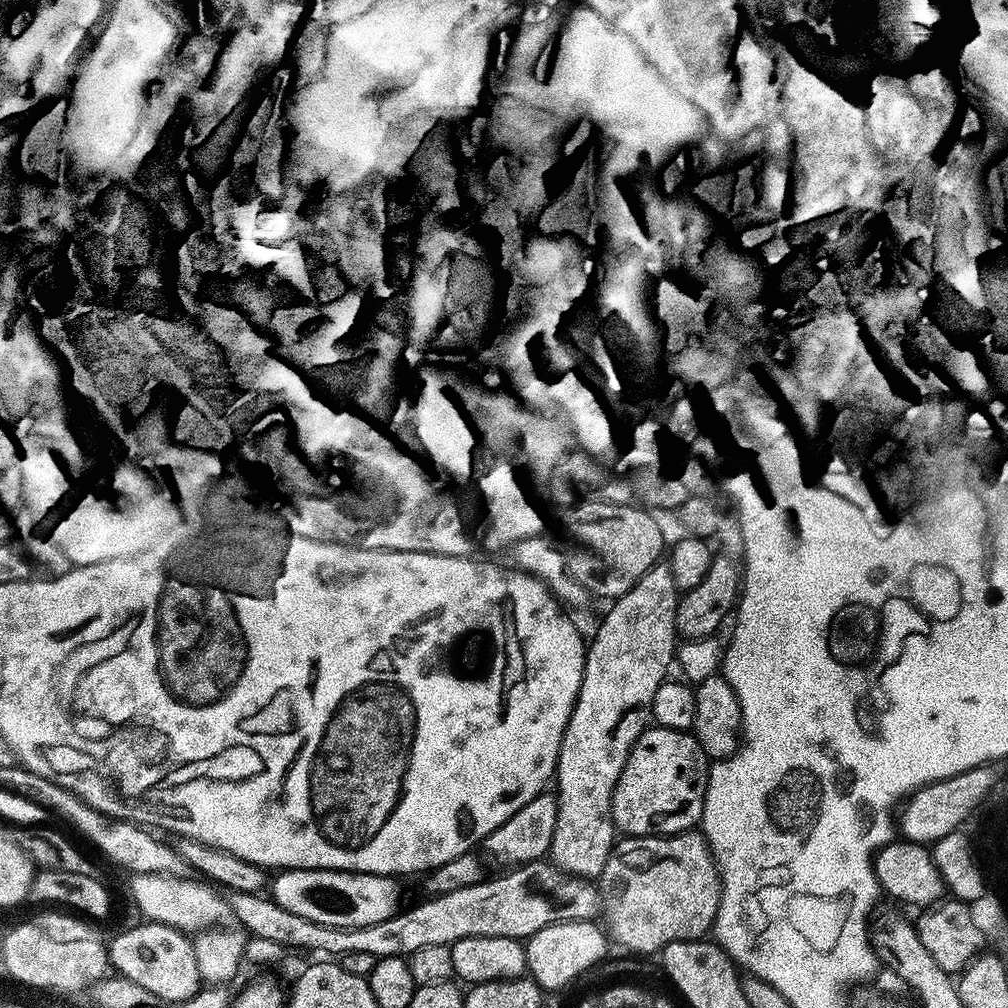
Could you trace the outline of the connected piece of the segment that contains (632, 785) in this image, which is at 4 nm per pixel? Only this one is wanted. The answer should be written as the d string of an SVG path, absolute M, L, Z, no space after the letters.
M649 726L631 748L630 758L612 795L612 822L626 836L676 835L693 829L702 819L710 761L693 733Z

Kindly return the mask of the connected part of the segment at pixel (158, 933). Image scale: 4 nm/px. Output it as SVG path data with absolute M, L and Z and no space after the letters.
M153 922L141 923L137 928L128 928L125 932L118 933L113 938L112 944L107 945L111 967L130 982L138 982L138 986L146 986L146 990L150 990L150 994L154 994L169 1005L183 1005L184 1001L194 998L202 987L193 941L184 932L172 928L170 925Z

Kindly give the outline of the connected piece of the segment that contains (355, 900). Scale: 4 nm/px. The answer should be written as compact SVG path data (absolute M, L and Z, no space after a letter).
M289 868L281 871L280 876L271 881L270 896L282 910L298 914L310 922L318 922L331 928L365 928L378 922L386 922L397 914L400 904L400 892L396 889L395 879L377 876L375 872L340 872L337 868Z

